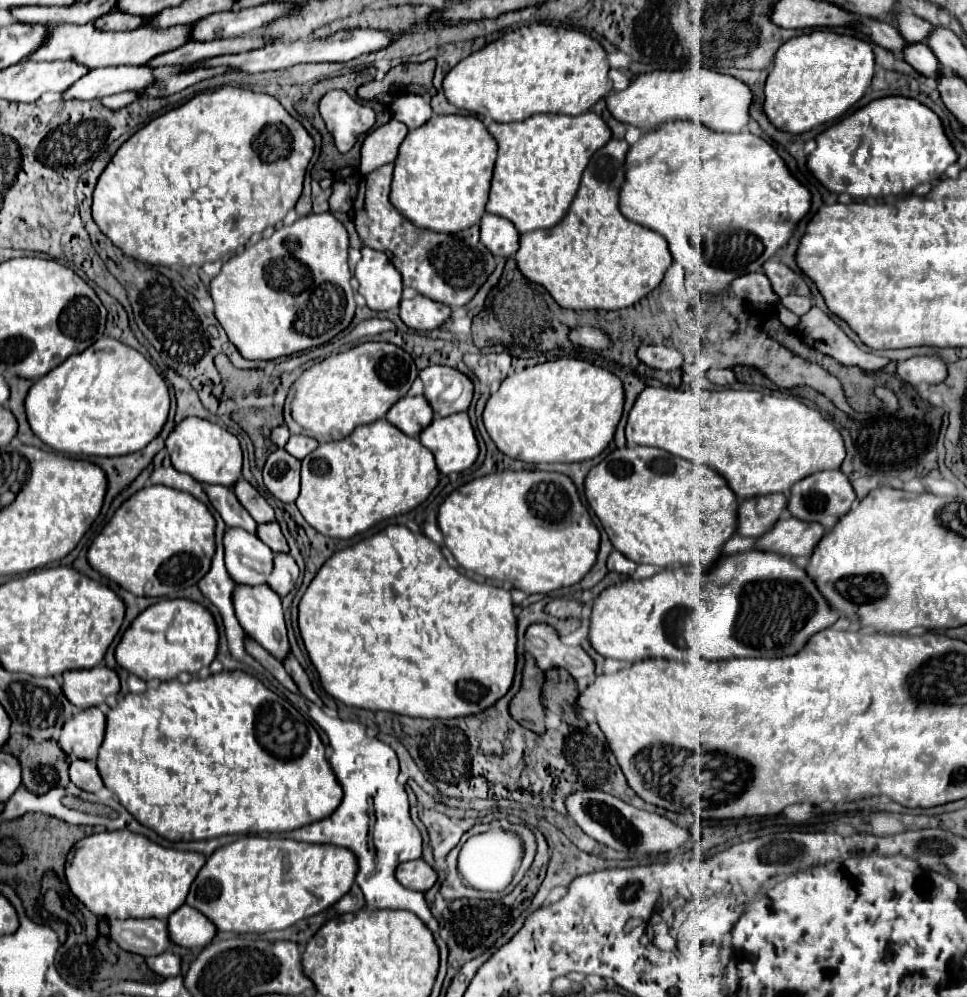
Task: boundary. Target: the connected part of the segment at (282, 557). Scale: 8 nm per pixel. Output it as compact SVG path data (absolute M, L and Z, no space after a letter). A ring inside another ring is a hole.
M275 553L273 571L271 571L271 577L267 579L271 589L277 591L281 597L285 597L295 585L297 577L299 577L299 567L295 559L289 553Z

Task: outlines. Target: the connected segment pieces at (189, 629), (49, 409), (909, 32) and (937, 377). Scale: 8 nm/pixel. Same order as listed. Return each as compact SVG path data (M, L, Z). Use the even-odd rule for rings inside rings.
M184 598L165 599L147 607L127 627L119 645L115 647L115 659L125 671L143 681L167 681L177 677L181 671L195 675L203 667L209 667L217 653L217 641L219 635L215 621L203 605Z
M101 337L83 353L71 355L47 375L37 379L25 397L25 413L31 431L53 451L65 455L115 457L143 449L163 429L169 415L169 389L157 369L135 349L117 339Z
M901 11L897 15L897 27L901 31L901 35L911 43L925 43L927 41L927 33L931 29L935 29L931 23L923 21L923 19L917 19L917 15L911 15L911 13L905 13Z
M911 357L907 361L897 363L897 375L913 387L921 381L941 383L947 377L947 367L937 357Z

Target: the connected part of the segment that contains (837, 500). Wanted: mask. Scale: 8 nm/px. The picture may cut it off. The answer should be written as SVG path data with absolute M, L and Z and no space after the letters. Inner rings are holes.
M823 471L823 473L813 473L811 477L805 477L803 481L797 481L791 487L789 493L789 503L787 503L787 511L801 519L801 521L815 521L815 523L823 523L823 519L827 517L843 517L849 509L851 503L855 501L855 491L849 483L849 479L839 471Z

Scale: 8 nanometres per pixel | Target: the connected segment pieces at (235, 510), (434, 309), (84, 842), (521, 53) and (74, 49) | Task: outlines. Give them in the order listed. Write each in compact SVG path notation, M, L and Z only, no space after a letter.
M203 485L211 505L217 509L217 513L223 517L227 527L241 527L249 533L257 531L257 523L255 519L249 515L249 511L239 503L239 499L235 497L233 489L227 487L219 487L219 485Z
M415 295L413 299L403 299L399 305L401 321L415 331L429 331L443 325L451 315L451 309L443 303L435 303L425 295Z
M103 831L85 837L73 845L65 863L65 881L69 885L71 895L95 915L103 915L111 919L129 919L129 917L167 919L173 911L177 911L185 903L189 887L197 877L199 869L203 867L203 863L205 857L201 853L167 849L131 831Z
M529 25L459 61L445 75L443 91L451 105L477 115L489 113L499 123L523 121L535 113L581 115L613 91L613 81L607 79L605 55L605 49L581 31Z
M47 25L51 29L51 37L47 37L47 45L43 49L37 49L27 57L29 61L65 61L73 59L81 65L87 65L89 69L95 67L111 67L111 65L143 65L149 59L177 49L183 43L187 43L189 25L175 25L169 29L153 29L153 27L143 27L143 29L133 29L133 31L123 31L123 33L105 33L95 29L93 25Z

